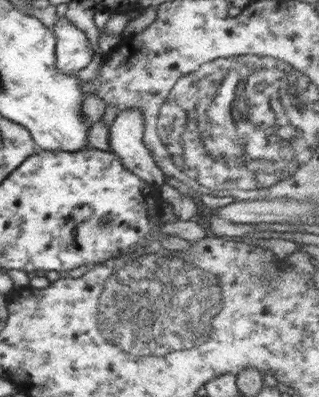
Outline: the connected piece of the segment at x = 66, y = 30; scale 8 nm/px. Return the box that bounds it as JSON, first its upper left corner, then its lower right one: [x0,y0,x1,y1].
[55,16,95,75]

